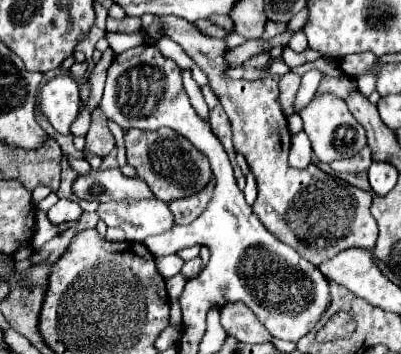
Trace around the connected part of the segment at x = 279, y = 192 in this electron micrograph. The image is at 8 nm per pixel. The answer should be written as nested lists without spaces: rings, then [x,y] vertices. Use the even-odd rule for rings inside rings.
[[[161,17],[161,21],[165,35],[179,43],[183,51],[205,71],[215,97],[221,101],[231,121],[235,151],[247,159],[249,169],[257,179],[259,195],[253,203],[253,213],[259,221],[279,241],[291,245],[313,265],[319,265],[349,247],[373,251],[377,241],[377,223],[369,213],[373,199],[371,193],[323,173],[313,163],[307,169],[293,169],[287,163],[291,135],[287,129],[287,117],[279,105],[277,81],[271,77],[257,81],[229,79],[225,75],[229,69],[229,65],[225,65],[225,39],[207,37],[193,23],[181,17]]]

